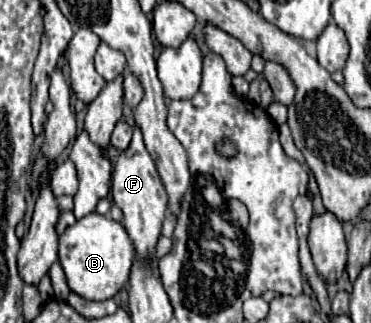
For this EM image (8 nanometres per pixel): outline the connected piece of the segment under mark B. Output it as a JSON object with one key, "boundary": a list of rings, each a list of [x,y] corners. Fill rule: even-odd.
{"boundary":[[[90,213],[80,221],[76,221],[72,227],[68,227],[64,235],[60,235],[58,257],[66,273],[68,287],[74,293],[78,293],[88,301],[106,301],[106,299],[112,299],[116,293],[120,293],[128,285],[136,251],[122,223],[106,215]]]}

